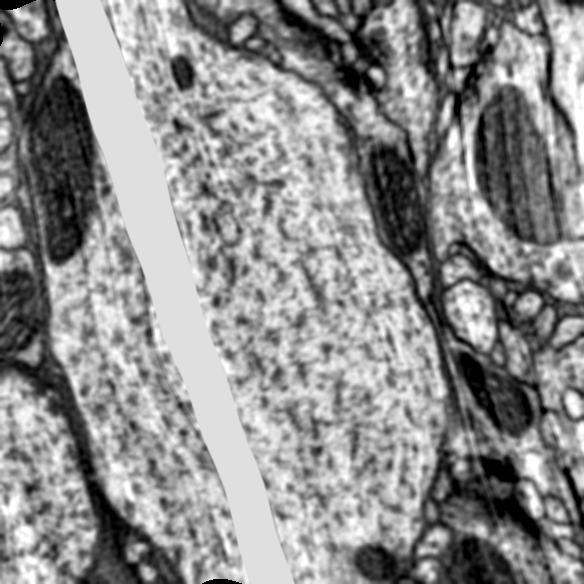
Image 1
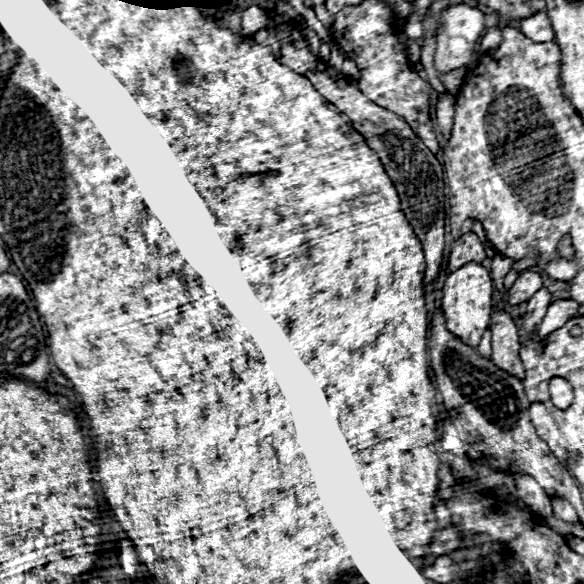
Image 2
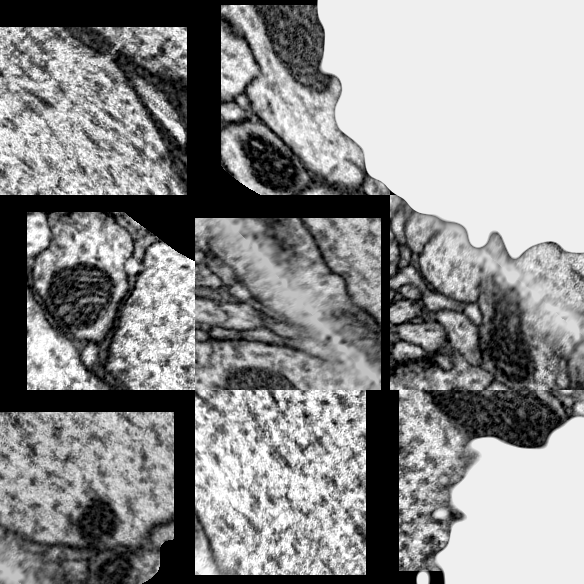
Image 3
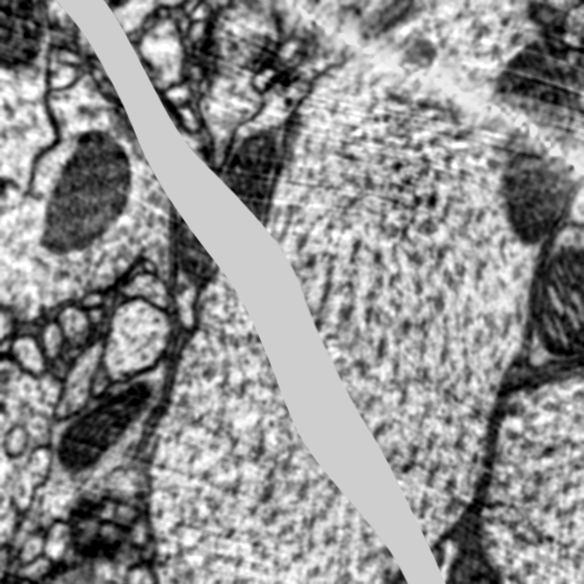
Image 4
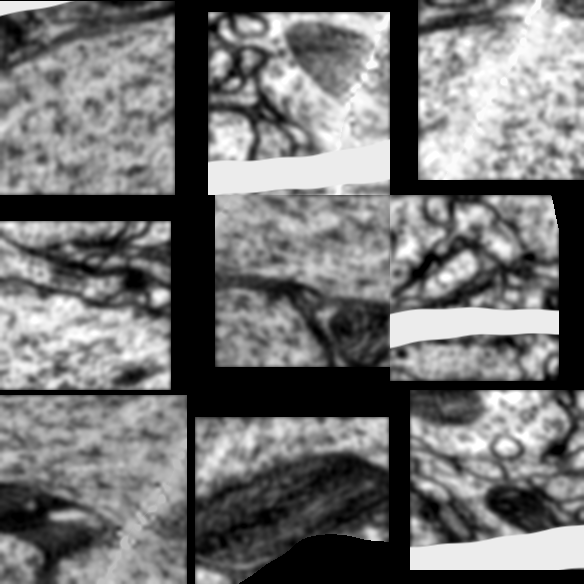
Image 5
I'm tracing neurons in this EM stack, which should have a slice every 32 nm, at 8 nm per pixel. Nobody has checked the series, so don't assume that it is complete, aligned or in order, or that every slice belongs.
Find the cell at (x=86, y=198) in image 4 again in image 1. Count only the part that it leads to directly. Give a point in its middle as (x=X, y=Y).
(x=494, y=176)

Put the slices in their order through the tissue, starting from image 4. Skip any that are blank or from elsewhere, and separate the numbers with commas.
4, 1, 2, 5, 3

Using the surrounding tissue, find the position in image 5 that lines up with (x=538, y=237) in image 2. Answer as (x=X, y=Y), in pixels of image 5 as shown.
(x=269, y=53)

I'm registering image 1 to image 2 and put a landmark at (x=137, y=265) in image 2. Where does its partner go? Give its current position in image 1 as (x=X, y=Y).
(x=192, y=241)

